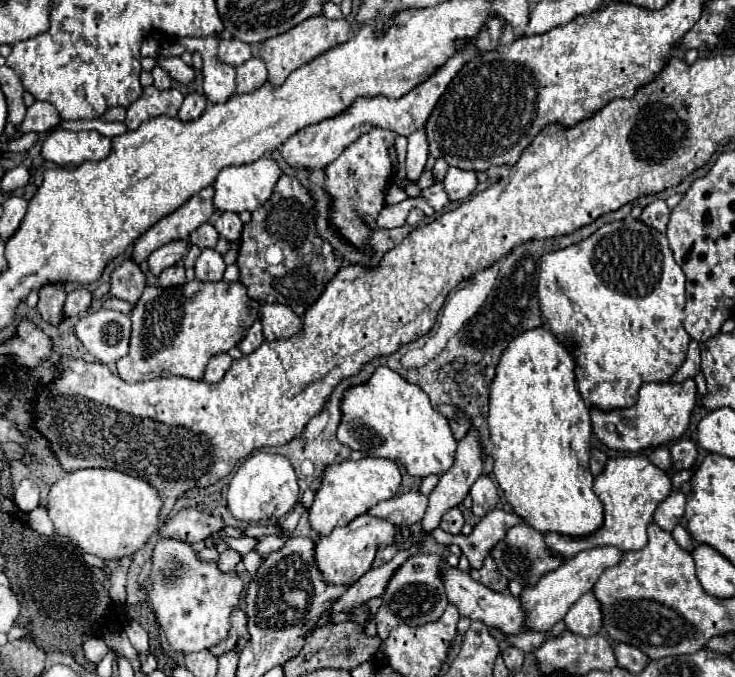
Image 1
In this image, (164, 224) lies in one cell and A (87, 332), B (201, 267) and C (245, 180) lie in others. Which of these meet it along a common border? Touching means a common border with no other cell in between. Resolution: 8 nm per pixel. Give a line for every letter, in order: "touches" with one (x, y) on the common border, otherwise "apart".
A: apart
B: apart
C: touches (212, 200)

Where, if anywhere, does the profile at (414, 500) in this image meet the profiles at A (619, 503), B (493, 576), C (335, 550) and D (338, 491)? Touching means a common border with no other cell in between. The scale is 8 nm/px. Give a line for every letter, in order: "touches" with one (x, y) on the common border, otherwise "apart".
A: apart
B: apart
C: touches (385, 519)
D: touches (383, 500)

